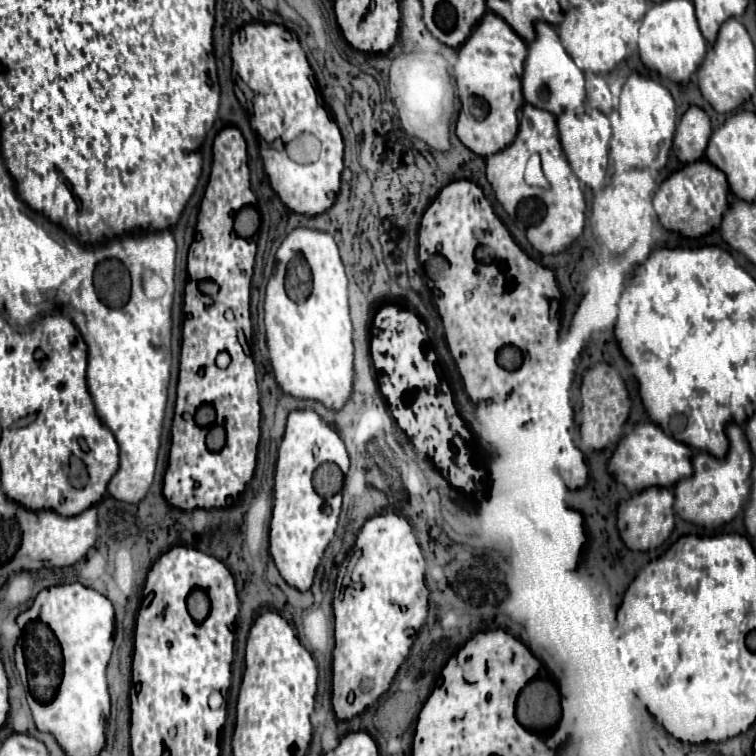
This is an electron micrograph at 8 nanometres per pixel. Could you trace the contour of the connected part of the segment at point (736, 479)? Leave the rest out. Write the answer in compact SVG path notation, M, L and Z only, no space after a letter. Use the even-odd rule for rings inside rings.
M729 423L727 437L729 437L729 453L725 455L725 459L717 459L709 453L695 453L693 475L677 481L677 485L673 487L675 493L673 511L681 519L691 521L705 529L713 529L717 525L733 521L747 507L751 495L753 457L751 457L749 443L745 441L745 433L739 425Z

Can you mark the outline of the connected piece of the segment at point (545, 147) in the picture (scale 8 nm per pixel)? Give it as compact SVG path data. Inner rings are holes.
M529 103L523 105L521 117L519 117L519 133L515 141L491 155L487 159L487 179L495 191L497 201L503 205L507 215L513 219L515 225L521 225L527 233L529 243L539 253L561 253L571 247L571 243L583 233L585 225L585 197L581 191L579 179L573 175L569 161L565 159L565 153L559 143L559 131L557 131L557 119L545 111L537 109ZM533 153L541 153L545 159L545 177L551 183L551 189L541 187L529 187L523 179L525 163Z

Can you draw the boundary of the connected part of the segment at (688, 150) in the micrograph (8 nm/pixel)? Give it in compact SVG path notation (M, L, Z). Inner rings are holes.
M689 107L687 113L681 117L673 139L673 151L677 159L683 165L703 159L709 137L711 137L711 121L707 113L699 107Z

